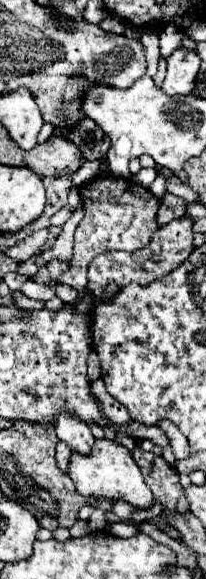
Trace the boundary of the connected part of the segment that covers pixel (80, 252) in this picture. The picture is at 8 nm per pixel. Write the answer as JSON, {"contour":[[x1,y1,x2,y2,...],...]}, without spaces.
{"contour":[[113,173,97,175,93,181,85,183,81,189,81,203,85,209,85,215,81,223,75,229,75,245,73,245,73,259,71,269,57,277,57,283,65,283,75,287,77,291,83,291,87,287,87,269,89,261,105,251,119,249,119,251,137,251,145,247,153,235,153,231,159,227,155,221,157,209,161,205,161,199,157,199,153,193,149,193,139,183,133,183,129,179,113,177]]}

